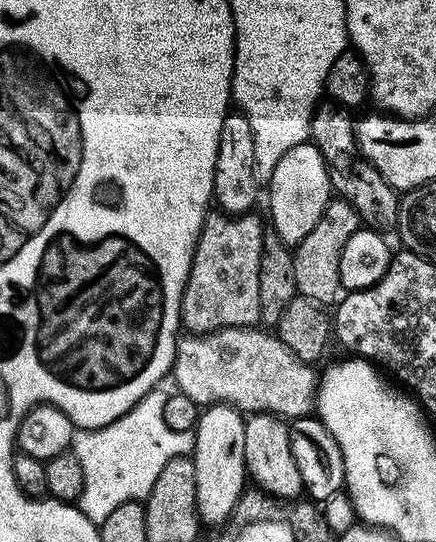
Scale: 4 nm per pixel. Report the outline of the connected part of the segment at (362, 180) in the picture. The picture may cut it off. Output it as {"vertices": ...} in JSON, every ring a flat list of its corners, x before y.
{"vertices":[[324,100,317,105,312,114,313,146,318,148,322,160,328,166,328,179,333,191,358,212,361,223,369,230,392,232,400,215,401,195,382,176,376,168,360,157,356,148,356,128,354,118,345,107,336,105,331,100]]}

